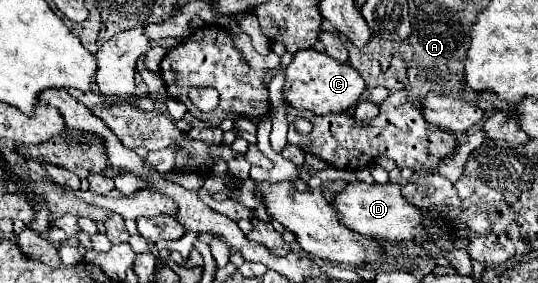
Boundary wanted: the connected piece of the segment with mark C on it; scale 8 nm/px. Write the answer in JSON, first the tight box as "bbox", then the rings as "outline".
{"bbox":[284,48,366,116],"outline":[[[312,48],[300,50],[286,68],[284,100],[294,108],[304,108],[320,116],[330,112],[350,110],[358,102],[364,90],[366,90],[366,82],[358,70],[354,70],[350,64],[338,62],[326,52],[316,52]]]}

